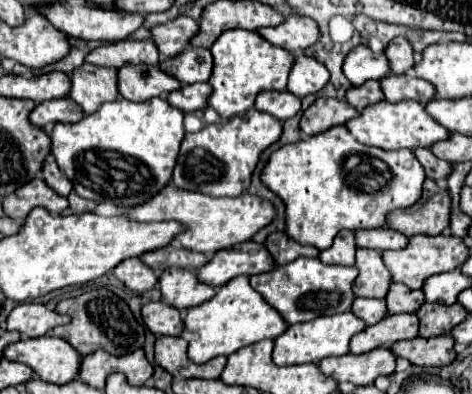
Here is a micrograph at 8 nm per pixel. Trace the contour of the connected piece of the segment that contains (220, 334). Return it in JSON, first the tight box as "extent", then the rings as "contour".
{"extent":[185,276,289,364],"contour":[[[247,276],[233,278],[229,284],[217,288],[217,294],[209,302],[195,306],[195,308],[189,308],[187,316],[185,316],[185,330],[189,334],[189,338],[187,338],[189,358],[195,364],[209,362],[215,356],[229,356],[245,346],[251,346],[259,340],[265,340],[265,338],[275,340],[287,328],[289,326],[281,318],[281,314],[277,310],[273,310],[261,298],[261,294],[257,294],[249,286]]]}

